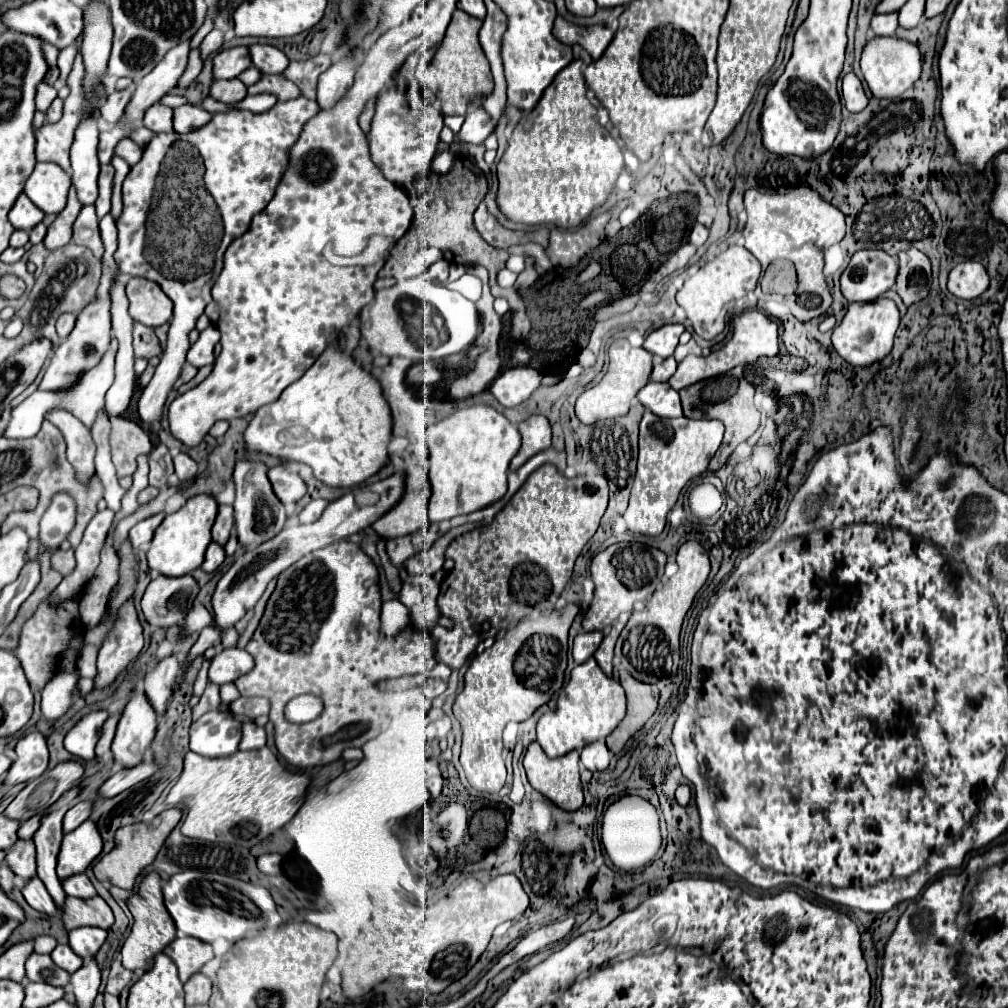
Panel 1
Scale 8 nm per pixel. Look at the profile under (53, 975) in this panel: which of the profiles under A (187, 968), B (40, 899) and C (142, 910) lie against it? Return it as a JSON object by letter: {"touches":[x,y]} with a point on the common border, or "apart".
{"A":"apart","B":"apart","C":"apart"}

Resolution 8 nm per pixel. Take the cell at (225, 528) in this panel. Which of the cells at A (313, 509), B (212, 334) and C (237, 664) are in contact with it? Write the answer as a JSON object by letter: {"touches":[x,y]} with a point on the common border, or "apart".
{"A":"apart","B":"apart","C":"apart"}

